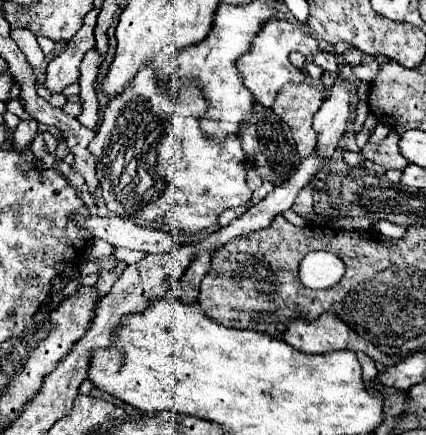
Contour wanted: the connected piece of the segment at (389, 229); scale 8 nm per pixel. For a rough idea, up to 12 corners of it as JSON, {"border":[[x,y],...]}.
{"border":[[379,220],[375,230],[383,236],[401,238],[405,226]]}

